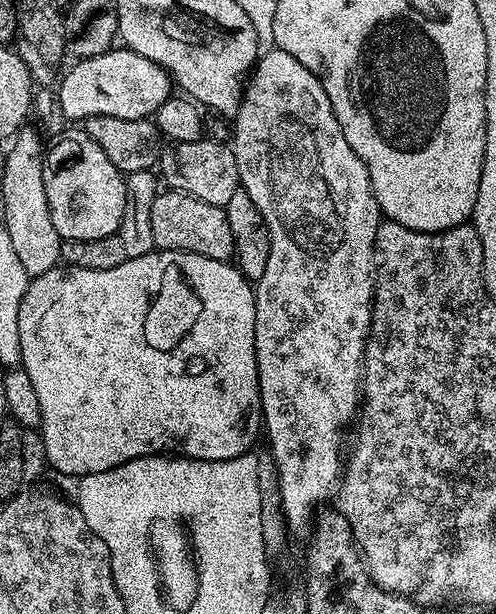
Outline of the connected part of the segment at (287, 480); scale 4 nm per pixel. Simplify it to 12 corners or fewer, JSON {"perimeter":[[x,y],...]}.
{"perimeter":[[299,59],[231,121],[286,526],[341,483],[383,220]]}

